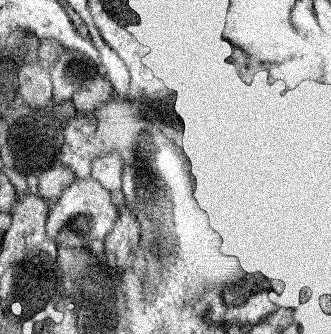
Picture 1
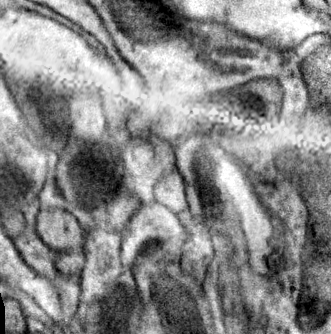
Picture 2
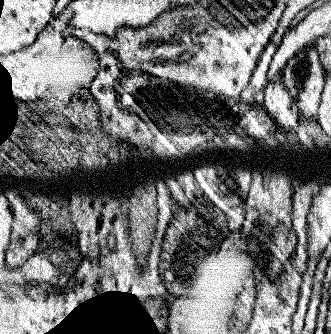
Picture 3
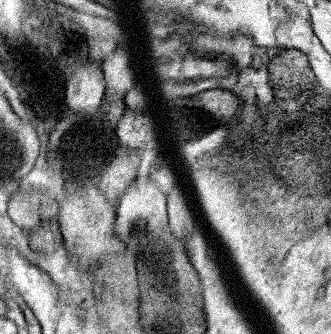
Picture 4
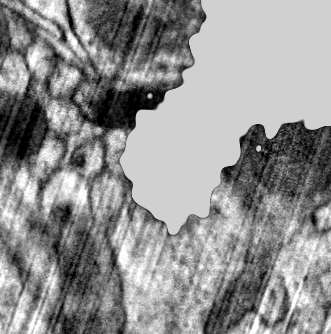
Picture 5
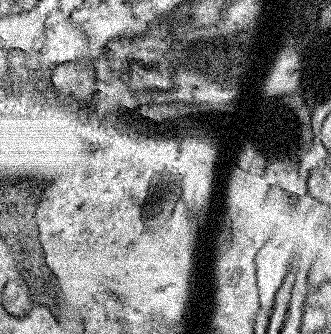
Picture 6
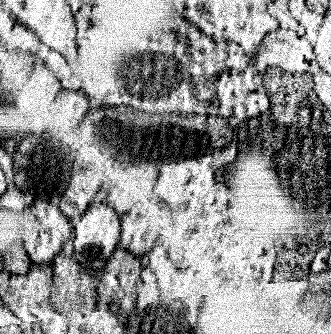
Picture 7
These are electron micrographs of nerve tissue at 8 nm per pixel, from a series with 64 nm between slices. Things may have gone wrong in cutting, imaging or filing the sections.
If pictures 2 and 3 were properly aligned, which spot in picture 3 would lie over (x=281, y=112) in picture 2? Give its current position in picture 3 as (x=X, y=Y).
(x=116, y=101)

